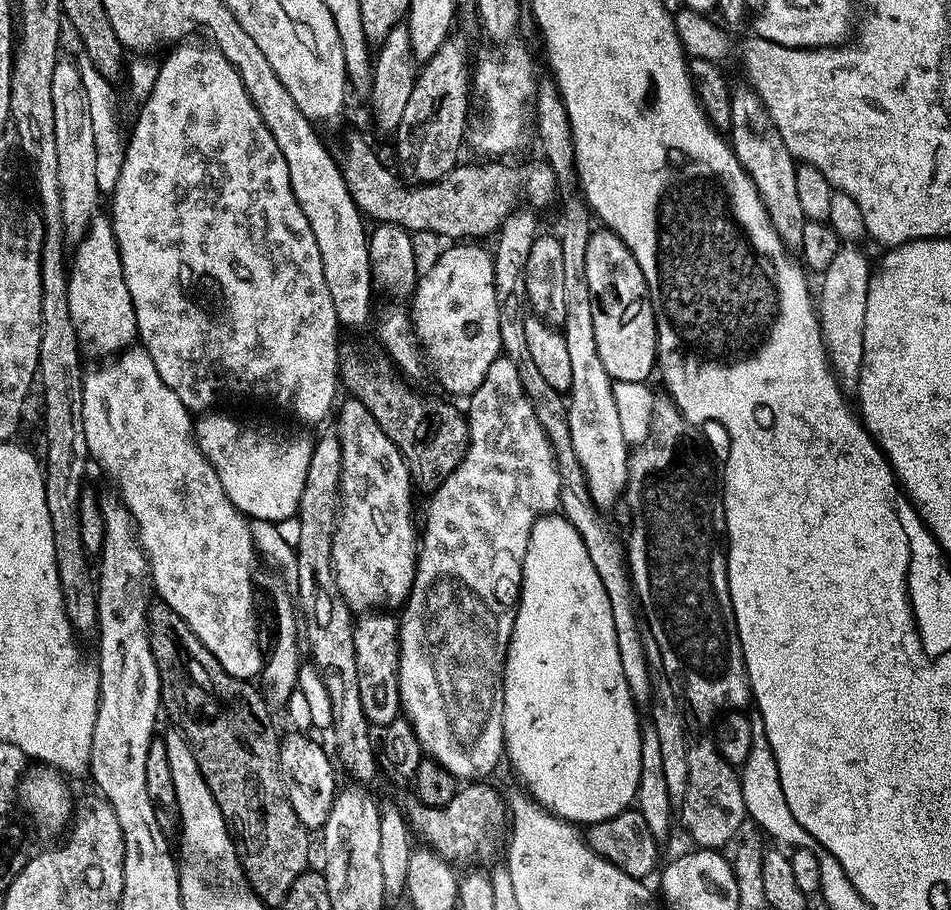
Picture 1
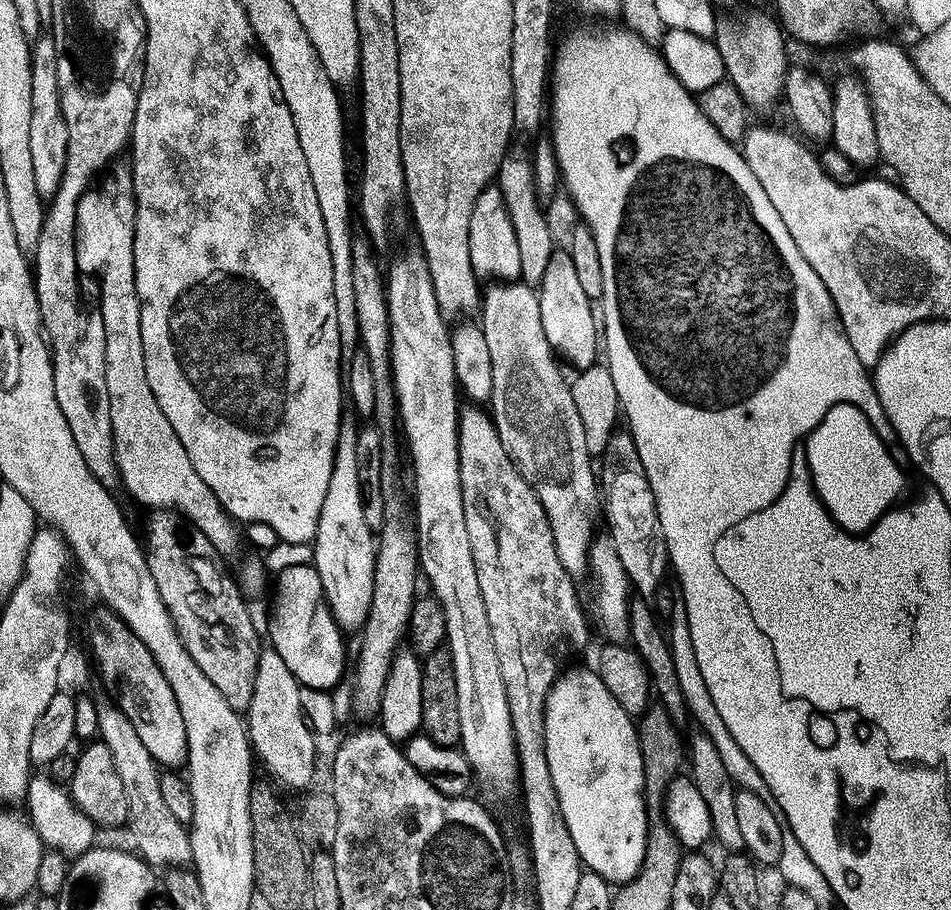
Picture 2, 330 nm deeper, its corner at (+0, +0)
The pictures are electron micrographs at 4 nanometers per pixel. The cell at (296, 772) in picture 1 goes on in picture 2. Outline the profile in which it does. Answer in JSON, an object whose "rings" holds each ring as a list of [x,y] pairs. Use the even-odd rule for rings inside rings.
{"rings":[[[158,508],[147,513],[148,516],[148,544],[146,540],[146,557],[148,559],[148,569],[154,578],[154,586],[158,588],[158,594],[162,598],[162,602],[166,606],[166,610],[170,614],[170,618],[176,627],[178,638],[182,638],[182,646],[186,646],[186,650],[190,654],[190,658],[194,658],[194,662],[198,662],[198,670],[202,670],[202,674],[206,674],[206,678],[210,678],[210,682],[214,682],[214,686],[218,686],[218,690],[222,690],[222,698],[226,698],[226,702],[230,702],[230,706],[237,710],[247,710],[252,701],[254,694],[254,678],[258,670],[258,658],[262,651],[262,643],[260,644],[260,636],[256,633],[256,628],[252,625],[252,616],[248,613],[249,601],[243,592],[240,591],[239,583],[230,573],[224,569],[226,564],[225,557],[220,552],[210,546],[210,538],[206,538],[206,534],[202,534],[202,530],[198,530],[192,525],[188,519],[181,516],[179,512],[170,508]]]}

